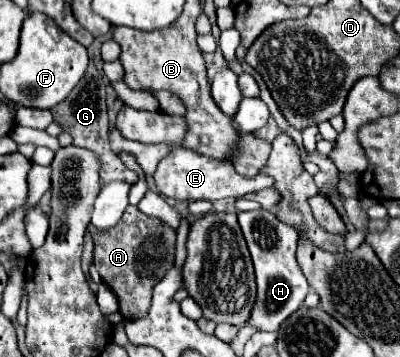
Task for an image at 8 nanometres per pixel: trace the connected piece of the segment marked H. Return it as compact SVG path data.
M261 208L253 212L239 212L239 224L247 240L257 276L257 300L247 324L255 330L277 332L283 320L287 320L303 304L309 292L309 284L295 260L297 232L291 226L277 220L271 212Z

